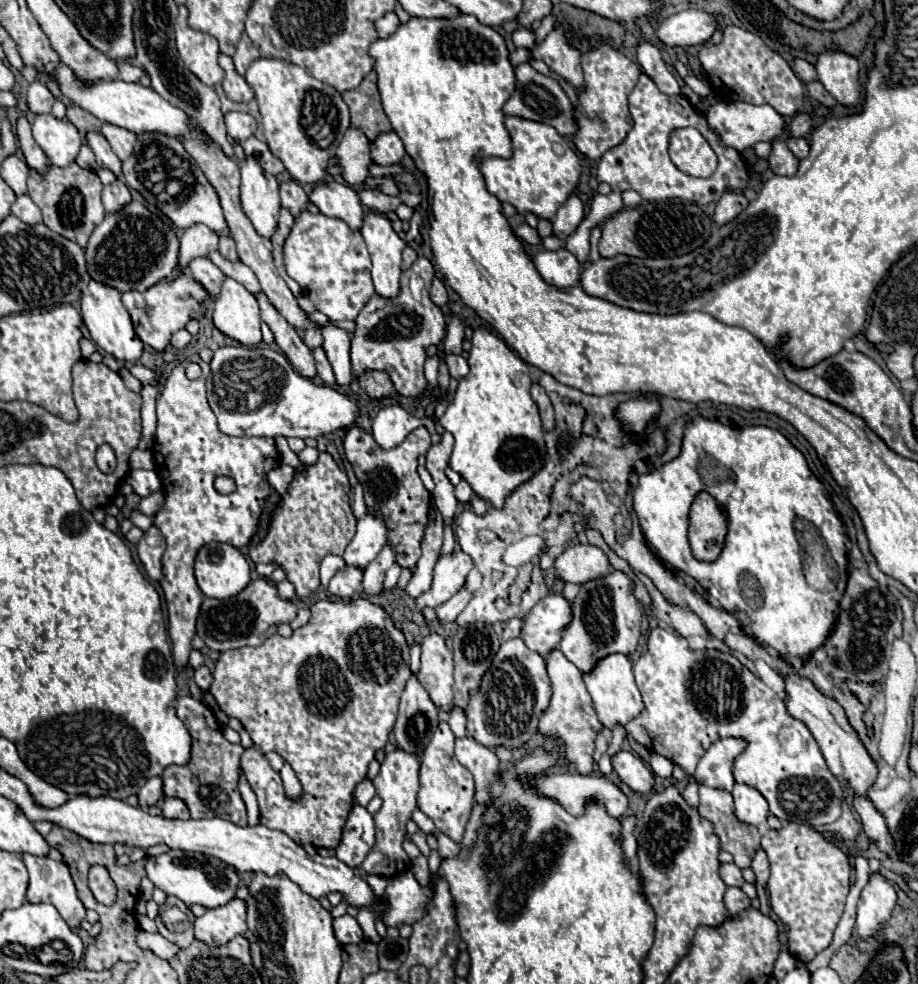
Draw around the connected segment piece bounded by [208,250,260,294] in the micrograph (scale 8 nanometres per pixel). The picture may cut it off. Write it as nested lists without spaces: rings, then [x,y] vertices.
[[[218,250],[210,252],[208,258],[210,258],[210,260],[212,260],[212,262],[214,262],[226,276],[230,276],[230,278],[234,278],[236,282],[240,282],[242,286],[246,286],[252,294],[260,292],[258,278],[256,278],[254,272],[252,272],[248,266],[244,266],[240,260],[238,260],[238,262],[230,262],[230,260],[226,260]]]

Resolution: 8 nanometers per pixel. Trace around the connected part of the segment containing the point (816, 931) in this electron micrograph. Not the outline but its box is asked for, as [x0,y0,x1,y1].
[762,824,850,960]

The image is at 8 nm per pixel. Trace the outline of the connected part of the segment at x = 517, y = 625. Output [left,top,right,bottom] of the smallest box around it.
[502,618,524,640]

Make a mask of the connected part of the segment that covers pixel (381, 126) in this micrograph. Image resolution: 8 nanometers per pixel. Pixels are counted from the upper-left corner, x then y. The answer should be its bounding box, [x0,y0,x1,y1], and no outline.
[342,72,390,140]

